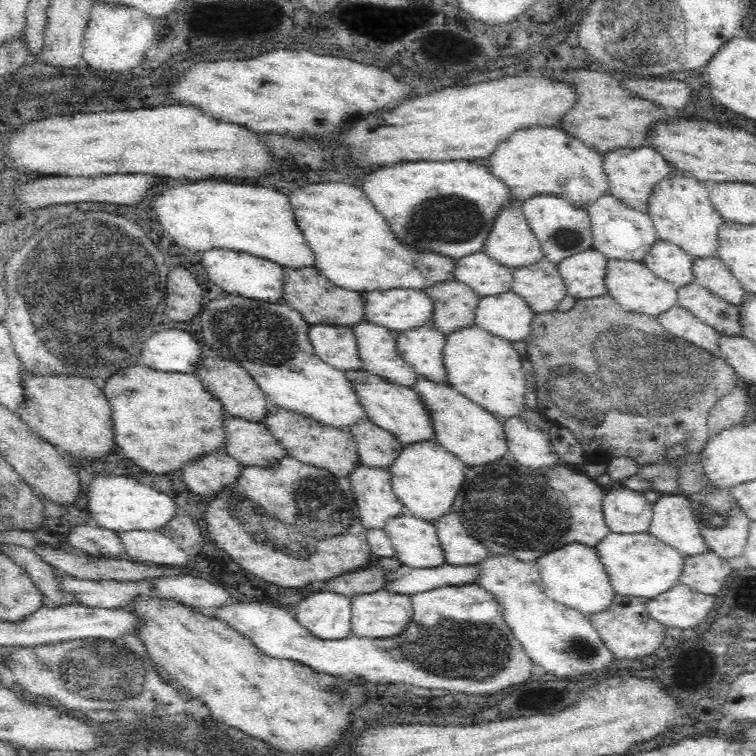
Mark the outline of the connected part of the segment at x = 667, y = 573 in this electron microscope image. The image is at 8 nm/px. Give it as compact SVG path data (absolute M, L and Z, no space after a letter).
M608 532L595 549L600 562L604 565L614 594L623 597L650 599L670 590L678 583L684 564L684 557L676 549L658 540L650 532L638 534Z

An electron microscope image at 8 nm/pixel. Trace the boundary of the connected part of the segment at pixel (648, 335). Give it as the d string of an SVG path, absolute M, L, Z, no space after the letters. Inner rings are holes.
M603 295L597 298L578 299L573 308L565 312L552 310L550 312L535 313L530 322L530 334L524 338L526 344L526 356L533 365L535 371L535 383L537 388L537 404L540 414L545 416L552 422L555 428L564 427L570 430L576 440L580 442L584 448L587 462L590 464L606 464L608 465L612 459L631 457L638 466L642 465L670 465L675 470L675 480L678 481L678 494L689 496L698 493L706 488L715 488L715 485L705 475L702 466L702 451L705 449L707 442L712 437L710 426L706 425L707 416L710 414L712 405L724 394L728 394L733 388L741 382L735 370L730 367L720 357L712 356L712 353L704 352L704 356L700 356L700 348L698 346L684 340L683 338L674 338L674 334L670 334L658 322L655 316L649 314L630 313L626 309L620 308L619 304L609 295ZM682 445L683 454L679 458L670 459L669 452L674 446Z

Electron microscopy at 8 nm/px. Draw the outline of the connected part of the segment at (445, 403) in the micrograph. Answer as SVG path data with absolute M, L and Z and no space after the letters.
M420 375L410 388L418 395L418 401L422 401L422 409L430 415L430 425L434 429L432 440L455 454L468 467L494 462L507 453L501 420L449 383L436 383Z

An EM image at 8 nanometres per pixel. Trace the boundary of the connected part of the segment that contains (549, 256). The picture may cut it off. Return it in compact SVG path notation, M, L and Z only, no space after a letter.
M536 194L520 203L520 206L531 232L538 240L544 259L554 265L592 247L591 223L584 208L562 197L548 194Z

